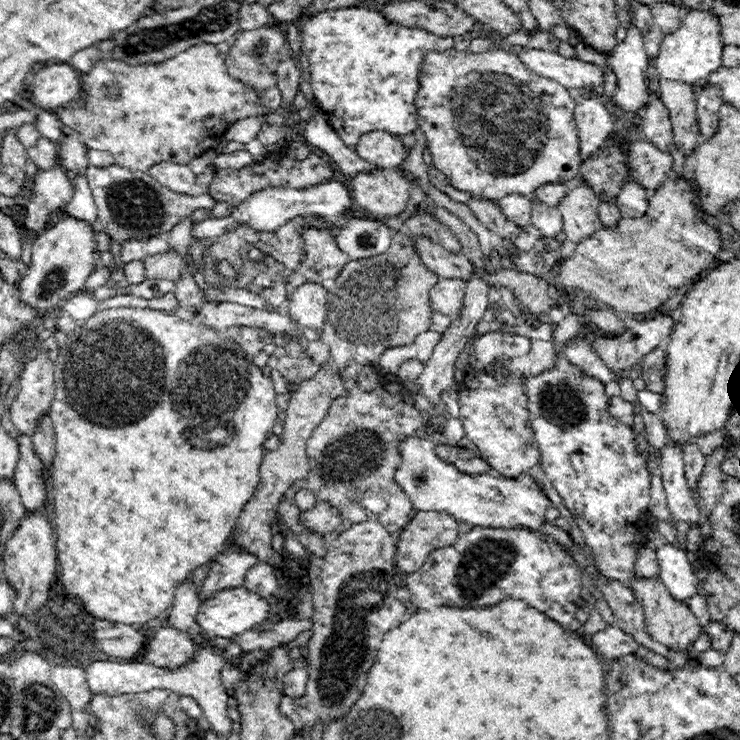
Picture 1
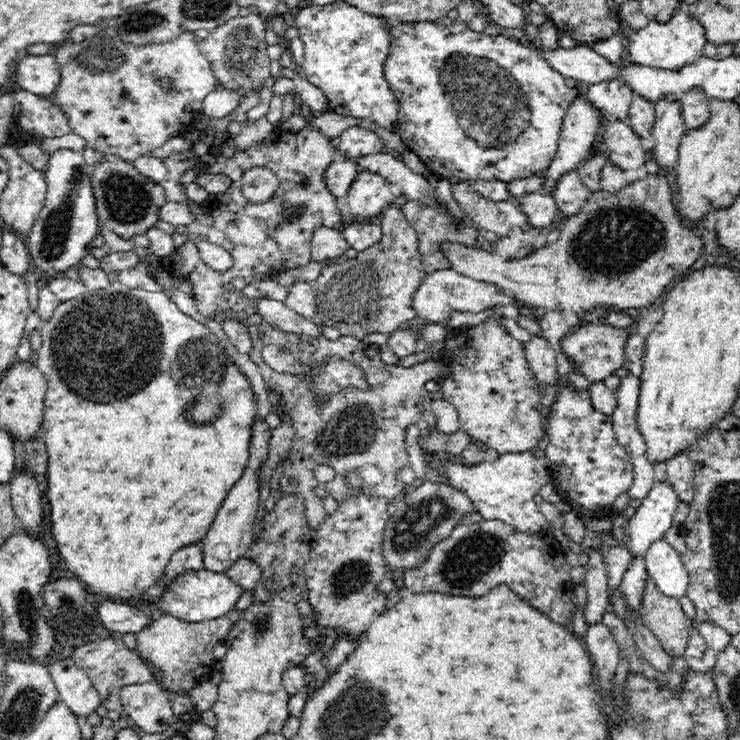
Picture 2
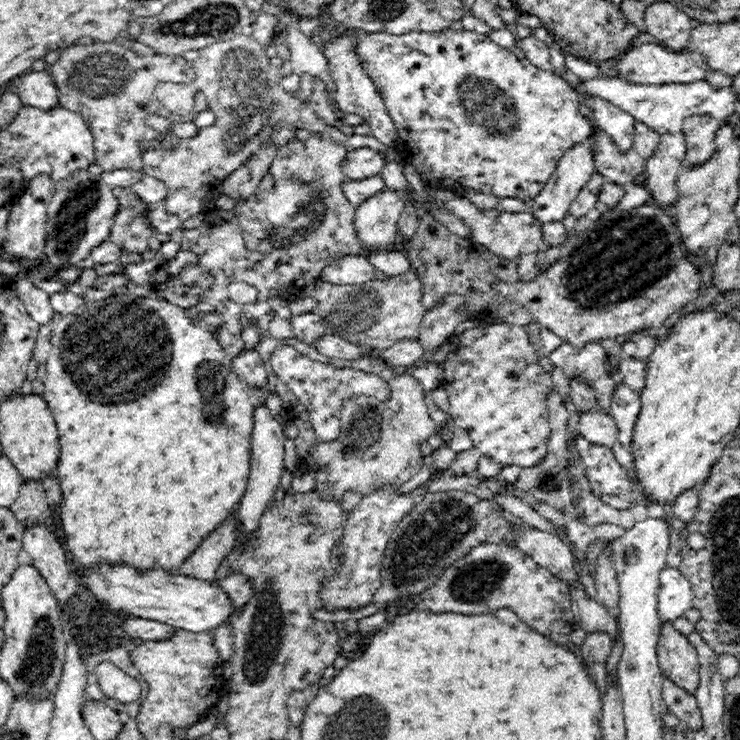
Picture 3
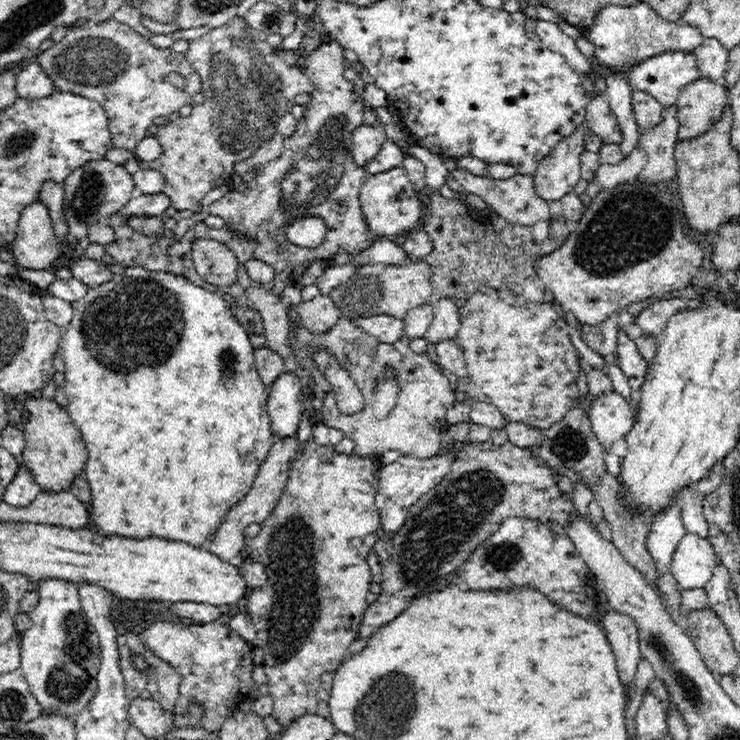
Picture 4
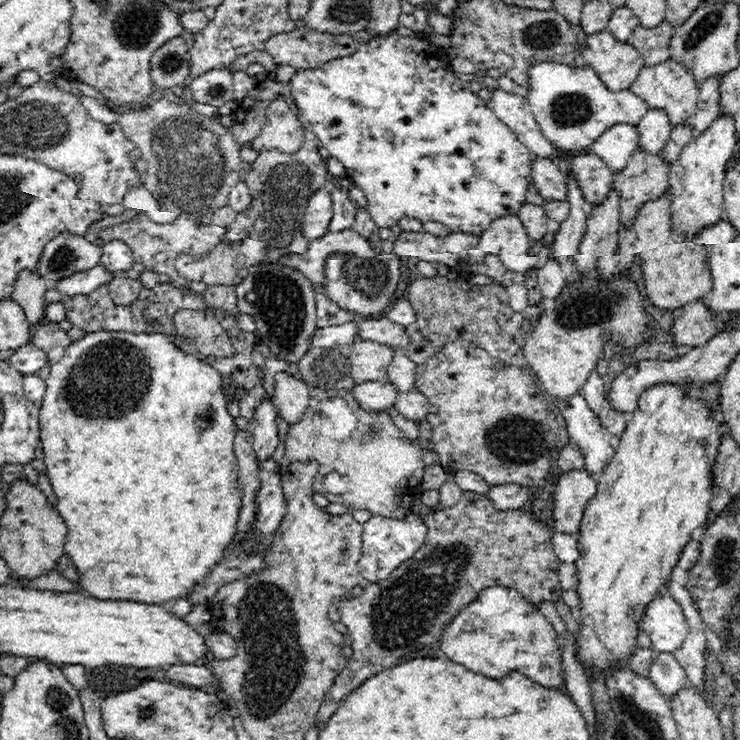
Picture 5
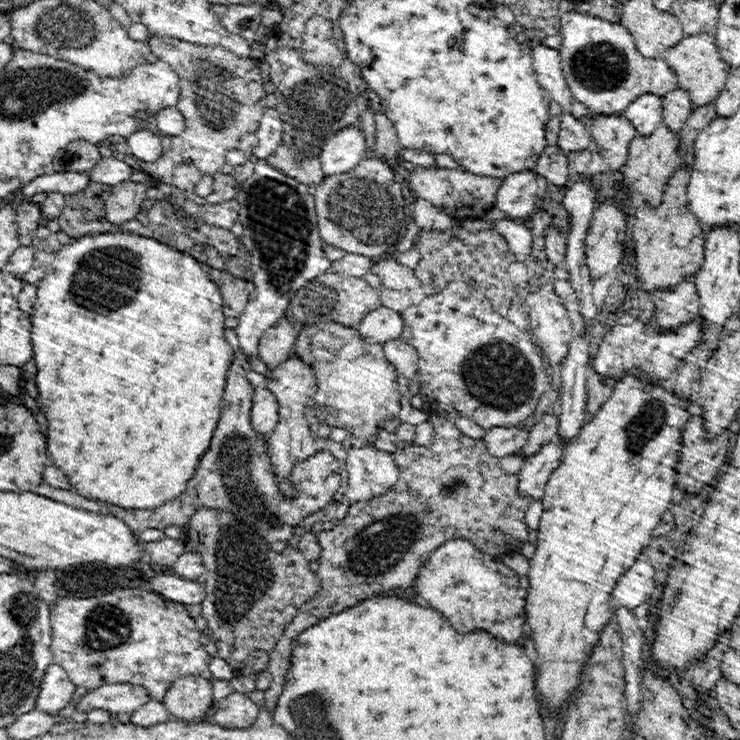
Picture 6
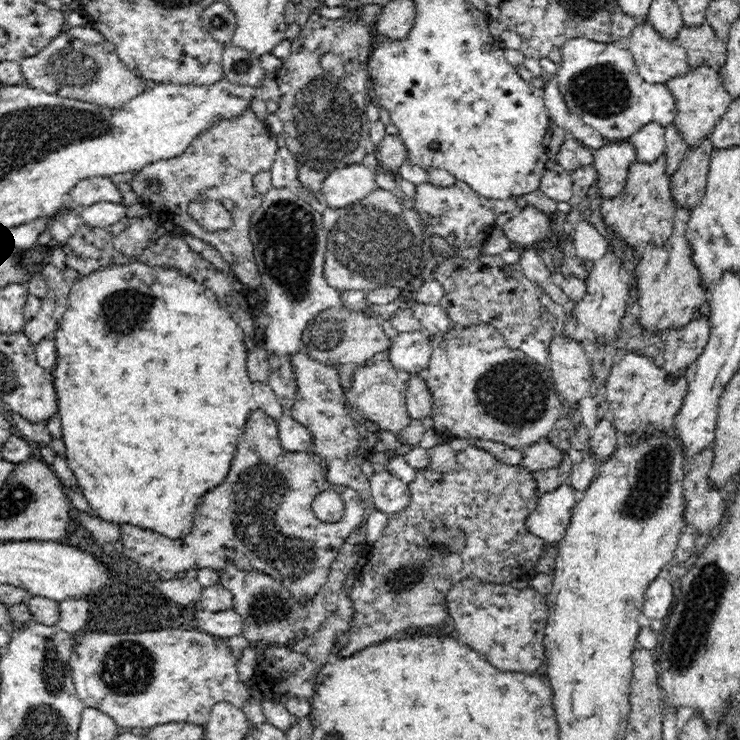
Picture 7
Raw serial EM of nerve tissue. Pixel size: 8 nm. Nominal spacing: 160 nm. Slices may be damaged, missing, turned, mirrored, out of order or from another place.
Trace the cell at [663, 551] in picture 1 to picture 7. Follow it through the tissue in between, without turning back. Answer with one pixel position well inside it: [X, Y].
[659, 598]

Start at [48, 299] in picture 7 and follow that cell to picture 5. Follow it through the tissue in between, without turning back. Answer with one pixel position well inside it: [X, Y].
[51, 338]

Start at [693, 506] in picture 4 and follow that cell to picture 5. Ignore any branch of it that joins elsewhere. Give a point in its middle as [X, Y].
[691, 655]

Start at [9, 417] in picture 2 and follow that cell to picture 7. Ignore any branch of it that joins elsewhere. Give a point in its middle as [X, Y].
[33, 507]

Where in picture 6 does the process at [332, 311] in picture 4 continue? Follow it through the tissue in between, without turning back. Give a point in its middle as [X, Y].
[277, 345]

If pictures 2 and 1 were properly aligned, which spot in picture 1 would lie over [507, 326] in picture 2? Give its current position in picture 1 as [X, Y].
[516, 341]

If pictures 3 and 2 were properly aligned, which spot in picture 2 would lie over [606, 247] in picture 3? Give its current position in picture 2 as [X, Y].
[597, 231]

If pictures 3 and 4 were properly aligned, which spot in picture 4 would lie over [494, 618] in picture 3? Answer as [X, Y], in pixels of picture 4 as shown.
[522, 587]

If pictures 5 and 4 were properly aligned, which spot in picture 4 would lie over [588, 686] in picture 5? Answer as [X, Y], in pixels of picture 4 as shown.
[610, 623]

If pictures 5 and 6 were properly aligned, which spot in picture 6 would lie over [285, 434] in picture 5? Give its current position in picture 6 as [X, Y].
[273, 358]

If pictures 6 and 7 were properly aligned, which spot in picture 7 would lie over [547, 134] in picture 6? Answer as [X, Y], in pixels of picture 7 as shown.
[557, 157]

